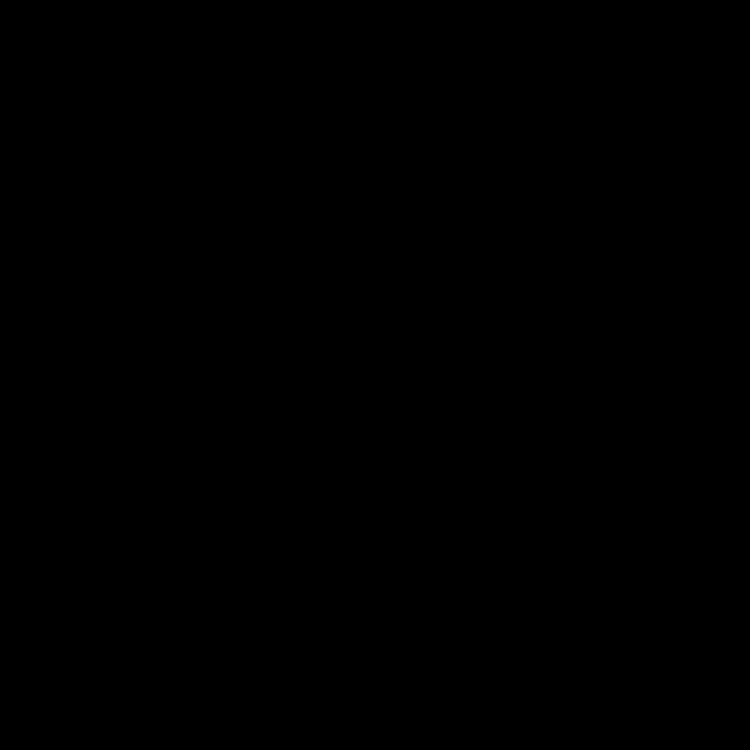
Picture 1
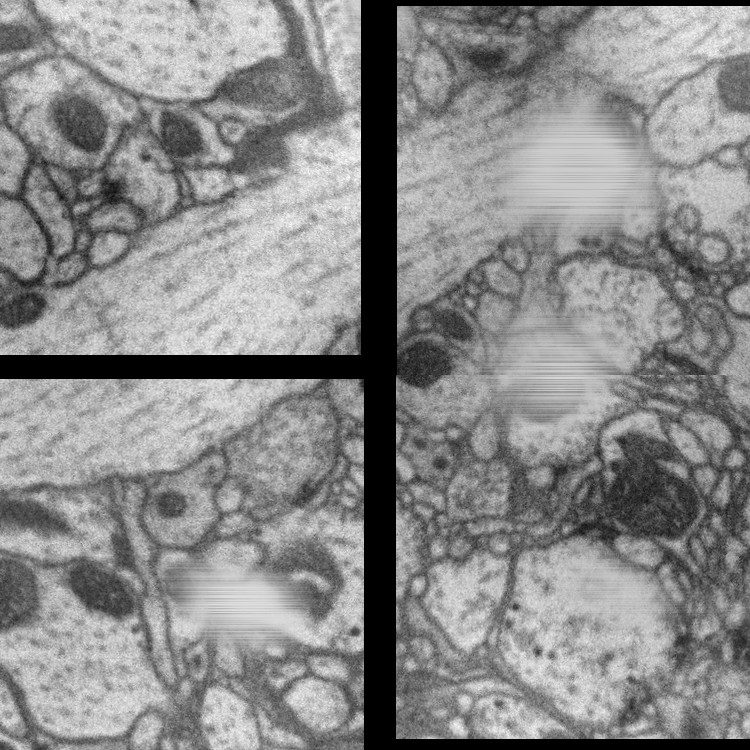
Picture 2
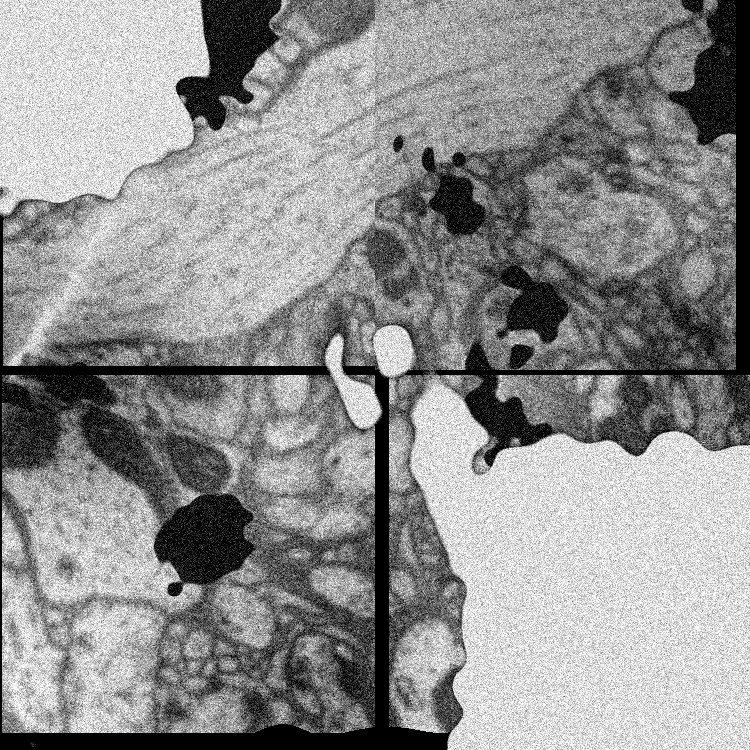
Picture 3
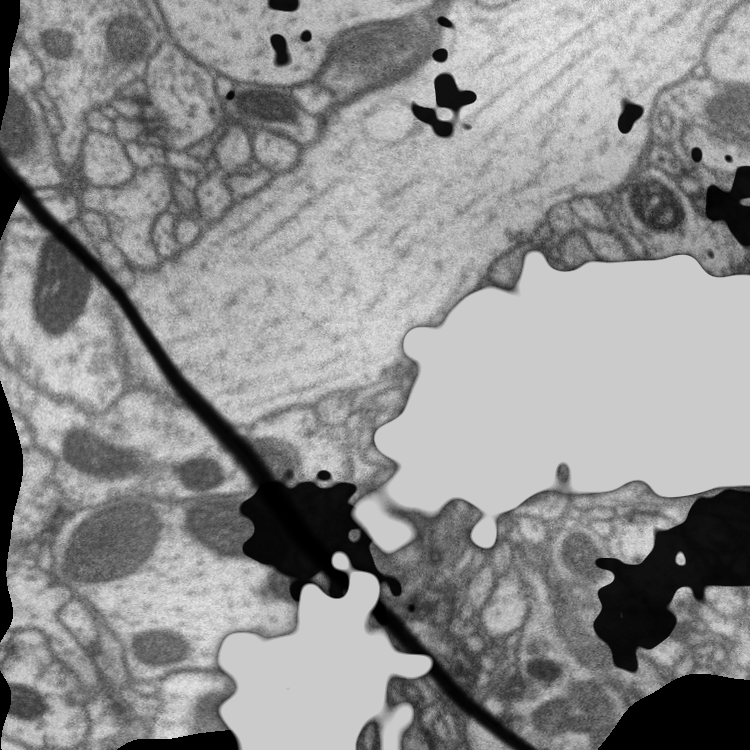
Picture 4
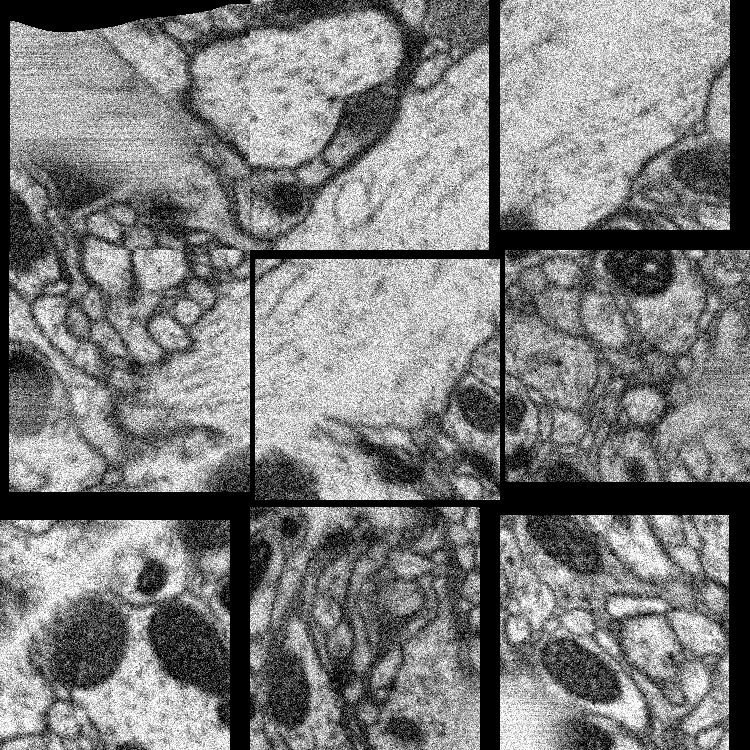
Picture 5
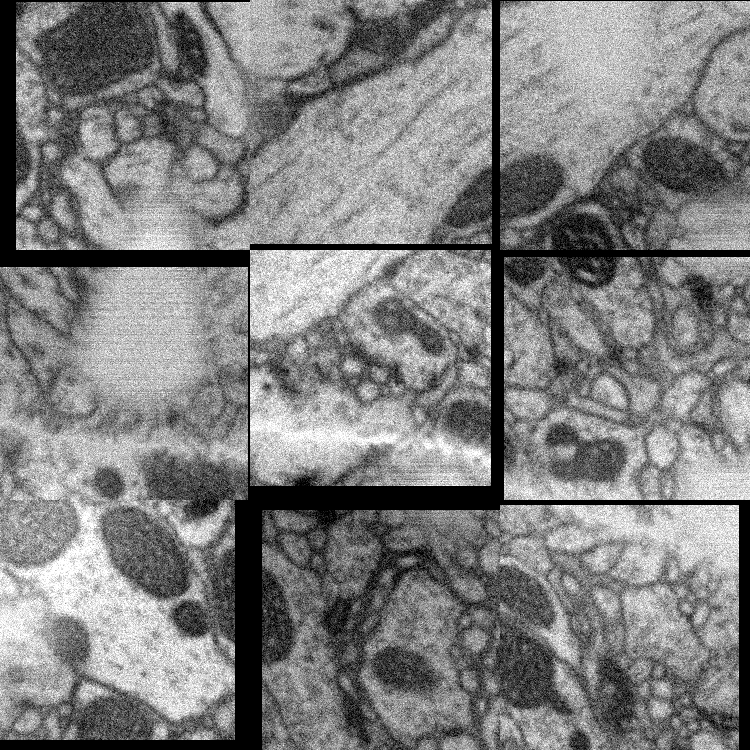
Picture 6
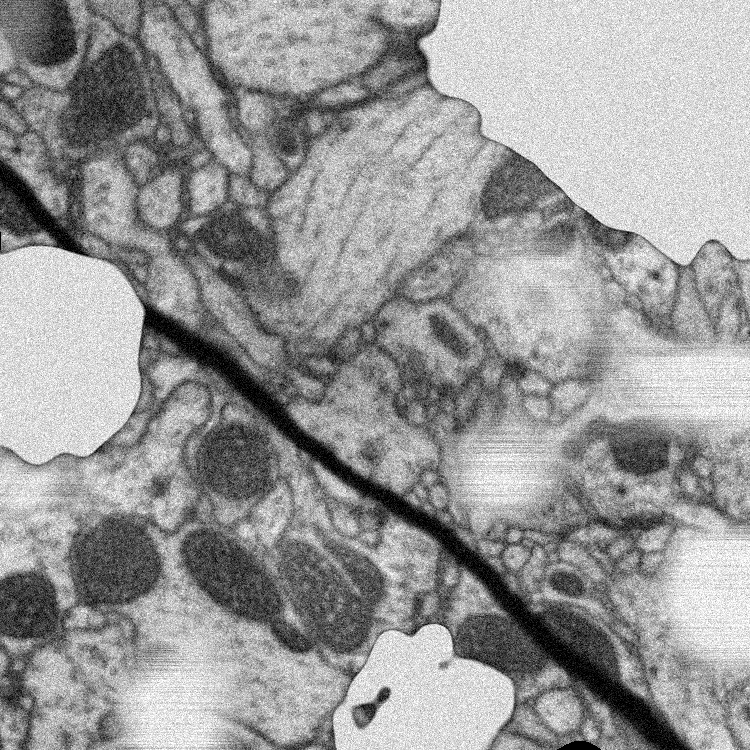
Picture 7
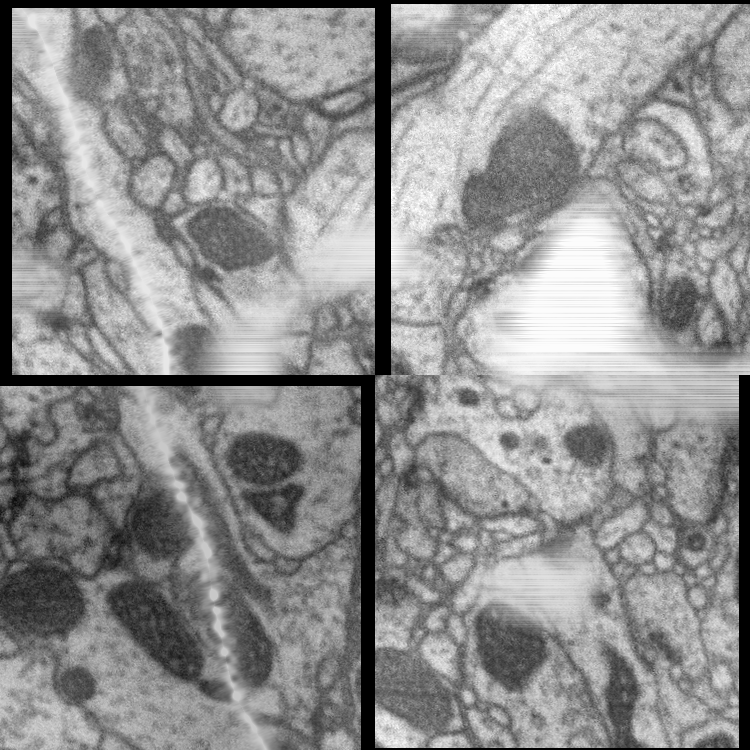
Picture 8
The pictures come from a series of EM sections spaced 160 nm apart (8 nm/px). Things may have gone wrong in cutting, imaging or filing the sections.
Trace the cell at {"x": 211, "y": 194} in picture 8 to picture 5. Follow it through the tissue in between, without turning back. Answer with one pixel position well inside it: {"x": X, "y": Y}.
{"x": 226, "y": 253}

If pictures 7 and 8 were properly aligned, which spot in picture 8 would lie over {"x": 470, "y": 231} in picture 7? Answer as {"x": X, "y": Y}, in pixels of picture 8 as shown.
{"x": 448, "y": 254}

